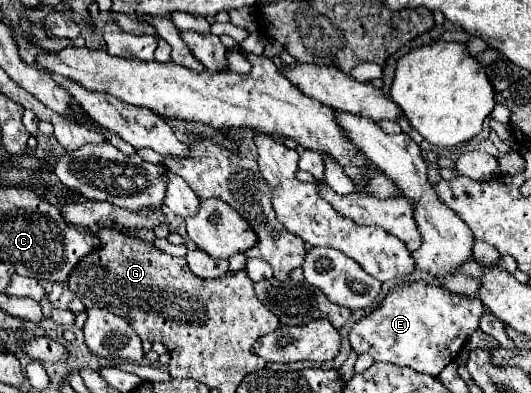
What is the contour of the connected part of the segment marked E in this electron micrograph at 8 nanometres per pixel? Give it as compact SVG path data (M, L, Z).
M406 282L392 290L378 310L352 326L350 344L356 354L370 354L374 362L390 362L438 376L442 368L460 354L468 336L478 328L482 310L480 298L452 296L428 282Z

